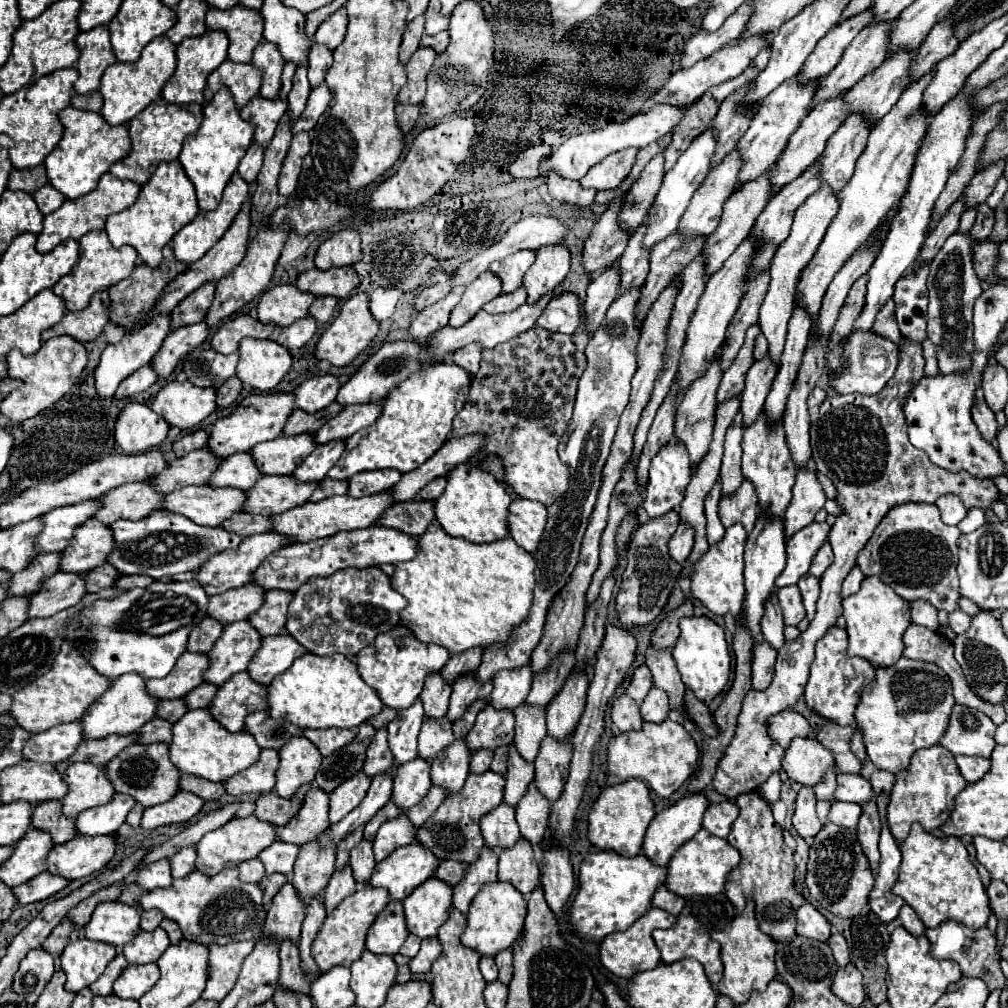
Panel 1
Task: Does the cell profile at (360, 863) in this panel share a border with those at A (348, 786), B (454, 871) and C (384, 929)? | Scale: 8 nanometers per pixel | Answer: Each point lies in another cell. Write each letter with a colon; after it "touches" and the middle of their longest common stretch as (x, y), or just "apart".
A: apart
B: apart
C: apart

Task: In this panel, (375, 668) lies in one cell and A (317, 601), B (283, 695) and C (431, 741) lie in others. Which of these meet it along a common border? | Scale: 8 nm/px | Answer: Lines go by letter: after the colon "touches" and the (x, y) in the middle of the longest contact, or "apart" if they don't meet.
A: touches (374, 639)
B: touches (367, 683)
C: apart

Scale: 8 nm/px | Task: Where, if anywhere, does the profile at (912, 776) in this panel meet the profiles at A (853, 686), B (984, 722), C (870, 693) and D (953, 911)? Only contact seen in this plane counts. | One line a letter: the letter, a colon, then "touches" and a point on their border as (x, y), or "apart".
A: apart
B: touches (947, 749)
C: touches (911, 757)
D: touches (911, 827)

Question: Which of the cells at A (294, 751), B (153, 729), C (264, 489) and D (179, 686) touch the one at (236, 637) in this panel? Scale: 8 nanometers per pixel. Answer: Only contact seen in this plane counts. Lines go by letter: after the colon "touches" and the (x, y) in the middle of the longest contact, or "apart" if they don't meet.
A: apart
B: apart
C: apart
D: touches (207, 667)

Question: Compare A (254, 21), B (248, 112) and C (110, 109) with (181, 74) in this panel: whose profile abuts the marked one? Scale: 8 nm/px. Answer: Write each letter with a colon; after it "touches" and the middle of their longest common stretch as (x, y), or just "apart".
A: touches (226, 35)
B: apart
C: touches (173, 73)

